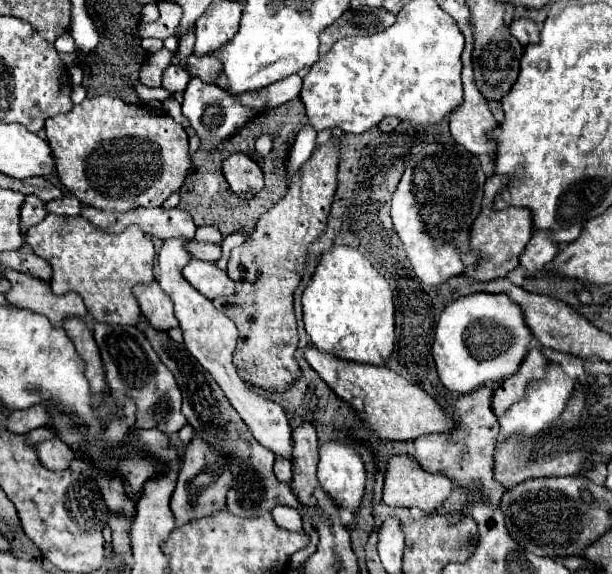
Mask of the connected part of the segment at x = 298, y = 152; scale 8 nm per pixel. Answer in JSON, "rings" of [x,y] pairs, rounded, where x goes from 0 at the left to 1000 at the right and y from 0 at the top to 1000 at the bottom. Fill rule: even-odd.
{"rings":[[[500,218],[487,235],[484,235],[484,246],[477,253],[477,263],[474,263],[474,277],[471,277],[471,305],[467,305],[467,315],[474,319],[477,315],[477,305],[497,287],[497,280],[510,270],[516,256],[516,228]]]}

